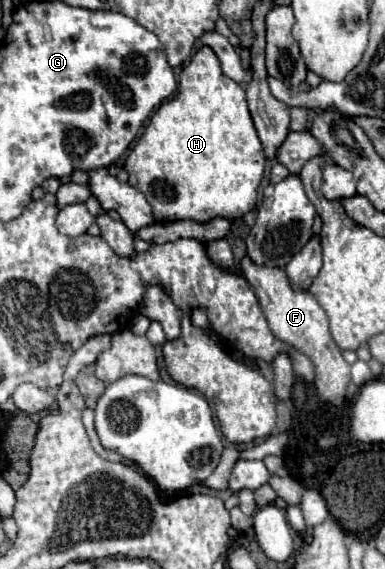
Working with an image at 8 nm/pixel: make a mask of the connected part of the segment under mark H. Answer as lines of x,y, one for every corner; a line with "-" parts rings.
201,46
179,76
177,94
157,108
135,142
125,160
125,170
129,174
129,184
147,196
155,216
209,222
213,218
235,220
255,208
265,164
263,146
247,108
245,88
221,72
219,58
209,46

